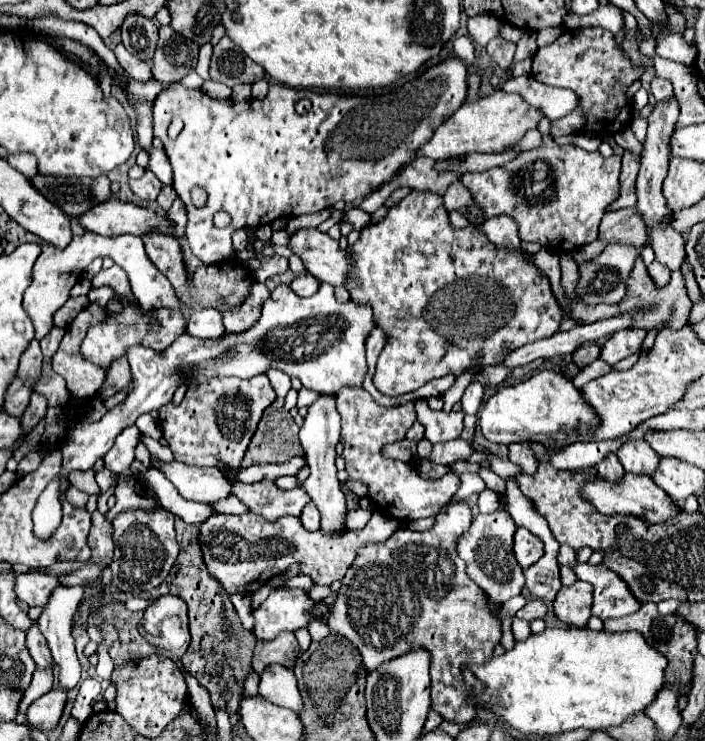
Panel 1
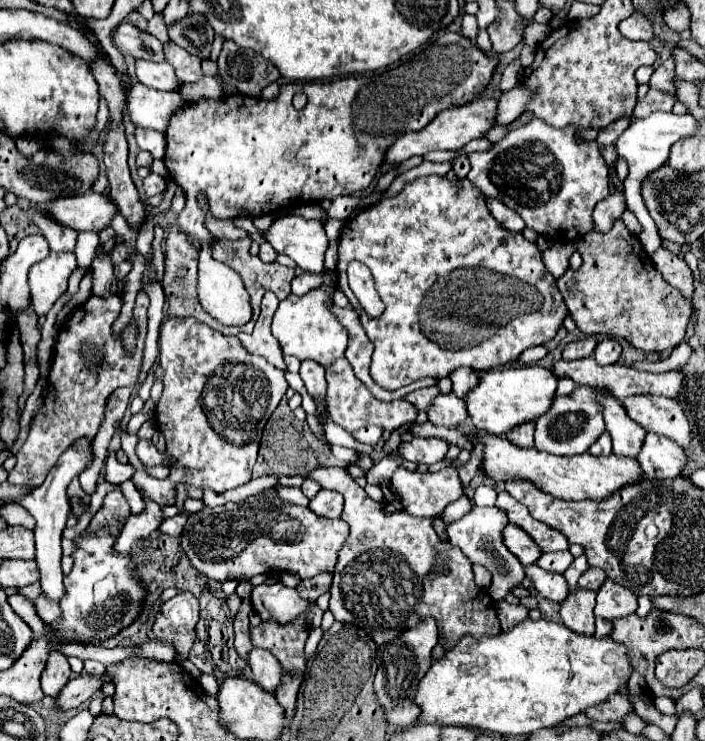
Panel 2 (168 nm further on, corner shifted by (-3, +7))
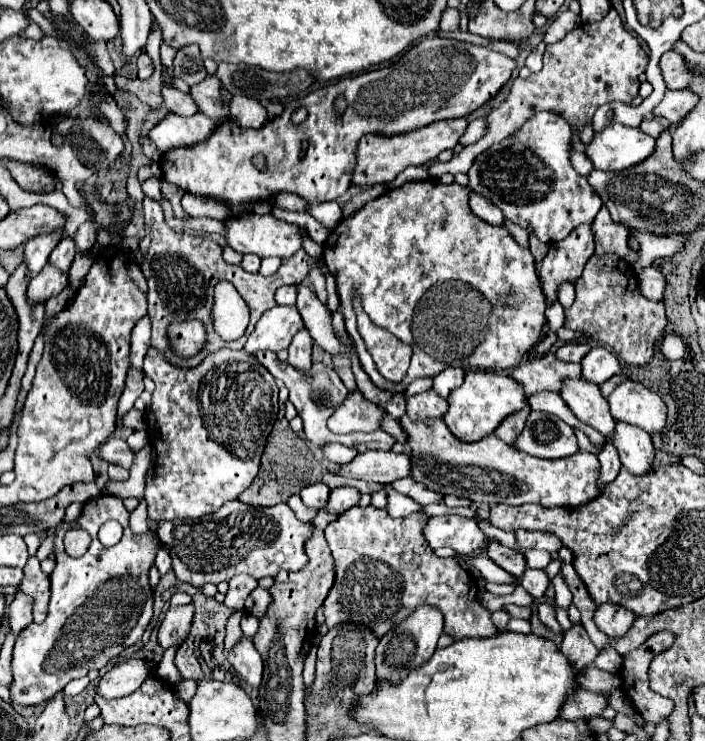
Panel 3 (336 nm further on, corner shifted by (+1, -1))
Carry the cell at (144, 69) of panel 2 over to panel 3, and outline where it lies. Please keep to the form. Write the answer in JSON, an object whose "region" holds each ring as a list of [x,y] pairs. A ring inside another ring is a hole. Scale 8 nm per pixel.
{"region":[[[164,83],[162,85],[162,105],[168,111],[174,111],[178,115],[194,115],[198,113],[198,105],[194,103],[194,99],[190,99],[188,93],[178,91],[176,87]]]}

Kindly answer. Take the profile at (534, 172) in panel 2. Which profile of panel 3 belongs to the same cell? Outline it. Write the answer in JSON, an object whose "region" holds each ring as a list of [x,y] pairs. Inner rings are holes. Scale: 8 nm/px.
{"region":[[[542,111],[542,113],[536,113],[532,119],[528,119],[514,135],[510,135],[510,137],[506,137],[502,143],[498,143],[498,145],[492,145],[492,147],[488,147],[484,153],[480,153],[476,159],[474,159],[474,163],[472,163],[472,167],[470,167],[470,171],[468,171],[468,177],[470,177],[470,183],[468,183],[468,187],[474,191],[474,193],[478,193],[478,195],[482,195],[482,197],[486,197],[488,201],[492,201],[502,213],[504,213],[504,217],[508,219],[508,221],[512,221],[512,223],[516,223],[516,225],[520,225],[520,227],[524,227],[524,229],[528,229],[532,235],[536,235],[542,243],[556,243],[556,241],[562,241],[562,239],[566,239],[570,233],[572,233],[572,229],[574,227],[578,227],[580,223],[592,223],[594,221],[594,217],[596,217],[596,213],[600,211],[600,207],[602,207],[602,201],[600,201],[600,197],[598,197],[598,193],[594,191],[594,187],[588,183],[588,177],[584,177],[584,175],[580,175],[576,169],[574,169],[574,165],[572,165],[572,161],[570,161],[570,155],[572,155],[572,151],[574,151],[574,147],[572,147],[572,129],[570,129],[570,125],[566,123],[566,119],[562,119],[560,115],[554,115],[554,113],[546,113],[546,111]]]}

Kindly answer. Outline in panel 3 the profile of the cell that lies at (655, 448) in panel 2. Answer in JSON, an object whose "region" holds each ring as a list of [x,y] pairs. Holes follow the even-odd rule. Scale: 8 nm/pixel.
{"region":[[[616,421],[614,445],[618,447],[622,465],[636,477],[648,475],[654,469],[654,443],[640,427],[630,427],[628,423]]]}

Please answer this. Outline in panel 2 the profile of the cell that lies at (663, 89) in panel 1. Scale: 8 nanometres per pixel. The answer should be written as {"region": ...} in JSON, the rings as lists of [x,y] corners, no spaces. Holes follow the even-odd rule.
{"region":[[[650,89],[650,91],[646,93],[646,97],[636,103],[632,117],[648,117],[648,115],[654,113],[654,111],[672,111],[674,101],[676,101],[676,99],[674,99],[670,93],[662,93],[662,91]]]}

